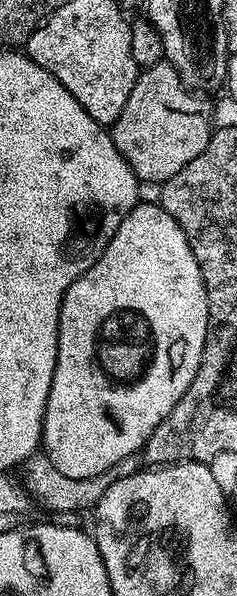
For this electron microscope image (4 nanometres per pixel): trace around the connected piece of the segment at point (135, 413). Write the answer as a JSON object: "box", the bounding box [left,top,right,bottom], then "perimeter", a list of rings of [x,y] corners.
{"box":[42,203,207,478],"perimeter":[[[137,203],[136,207],[130,210],[130,214],[126,214],[126,218],[120,223],[118,230],[114,230],[114,238],[110,238],[106,250],[102,250],[102,254],[98,258],[98,262],[94,262],[94,266],[90,266],[90,270],[86,270],[86,274],[82,274],[74,281],[70,290],[66,290],[66,294],[62,298],[60,325],[58,326],[58,358],[54,366],[54,382],[50,382],[50,398],[46,402],[44,439],[42,441],[43,455],[47,456],[50,462],[54,462],[54,470],[66,474],[66,478],[94,478],[98,474],[110,470],[110,466],[122,462],[122,458],[140,452],[144,443],[150,438],[150,434],[154,434],[156,427],[172,413],[178,398],[182,398],[182,394],[186,394],[186,386],[190,386],[190,382],[194,382],[194,374],[200,365],[207,333],[206,286],[198,262],[194,258],[194,250],[190,250],[190,242],[182,230],[182,226],[178,226],[178,222],[174,218],[170,218],[168,211],[160,207],[159,203]]]}

